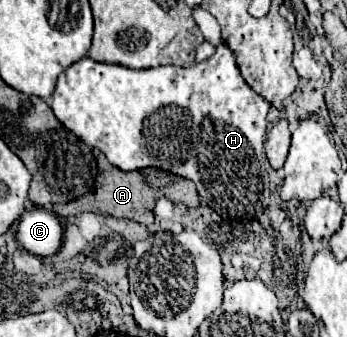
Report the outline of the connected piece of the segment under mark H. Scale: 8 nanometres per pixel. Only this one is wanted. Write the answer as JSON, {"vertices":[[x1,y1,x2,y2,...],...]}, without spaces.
{"vertices":[[220,44,214,56,190,68,156,66,132,70,120,64,94,62,84,56,58,76,50,108,70,132,90,148,98,148,116,168,140,170,154,166,192,180,204,204,224,220,254,220,270,202,268,174,264,168,264,134,270,102,246,84,226,44]]}

